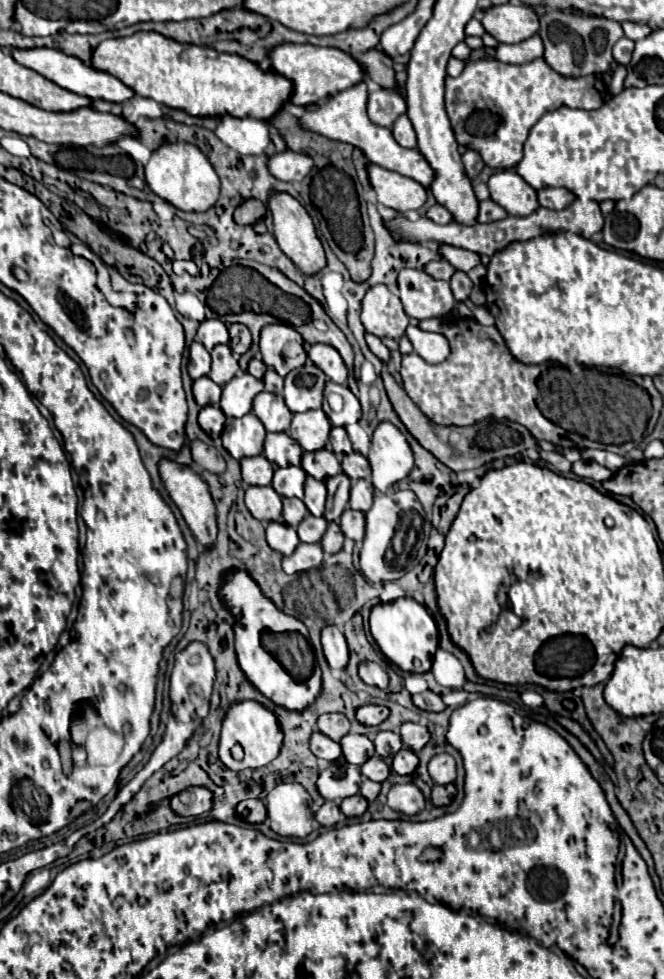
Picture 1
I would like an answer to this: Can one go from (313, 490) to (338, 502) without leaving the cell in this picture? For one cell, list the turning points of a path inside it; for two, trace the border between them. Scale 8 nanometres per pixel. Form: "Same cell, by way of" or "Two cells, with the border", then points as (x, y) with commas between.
Two cells, with the border (323, 516), (325, 506), (327, 503), (327, 492), (329, 490)

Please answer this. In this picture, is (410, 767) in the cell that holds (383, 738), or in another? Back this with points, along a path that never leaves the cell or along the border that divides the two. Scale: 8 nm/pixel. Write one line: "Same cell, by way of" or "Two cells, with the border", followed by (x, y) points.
Two cells, with the border (390, 763), (391, 760), (394, 758), (394, 755), (396, 755), (396, 753), (398, 753), (400, 749), (403, 749), (403, 746)

